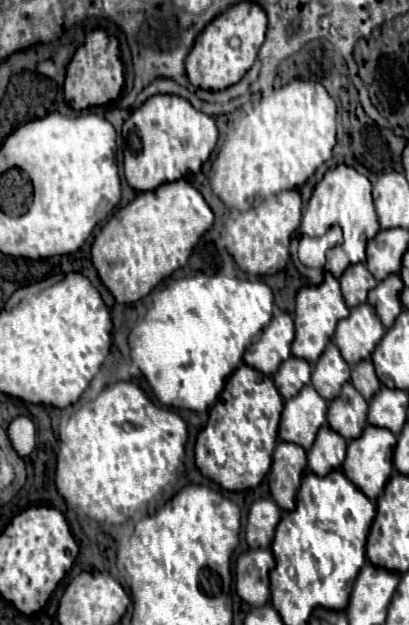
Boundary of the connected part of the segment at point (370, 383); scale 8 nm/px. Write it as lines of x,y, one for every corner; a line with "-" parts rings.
371,360
359,362
359,364
353,366
353,386
367,400
371,400
381,390
381,382
379,382
379,378
375,374
375,368
371,366

